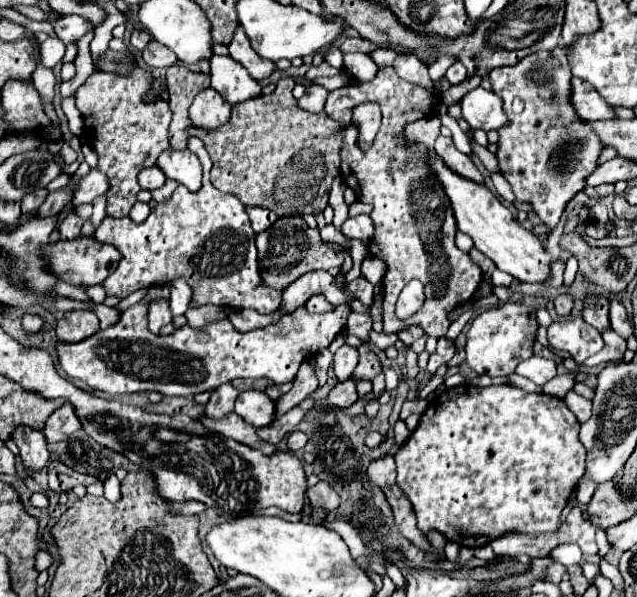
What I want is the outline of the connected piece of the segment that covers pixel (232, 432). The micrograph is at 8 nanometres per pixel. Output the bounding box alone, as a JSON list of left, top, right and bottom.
[200,413,276,455]

